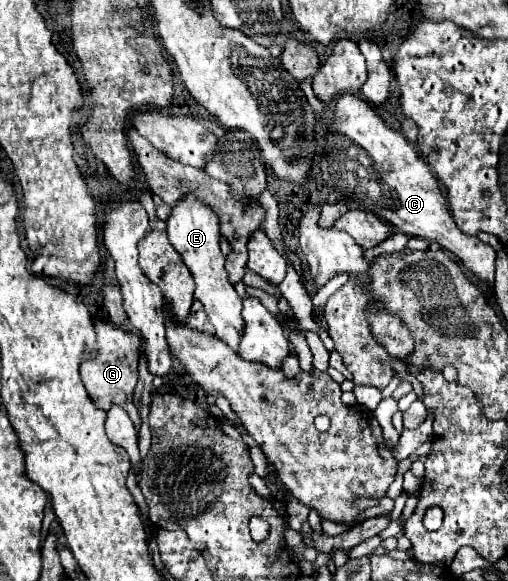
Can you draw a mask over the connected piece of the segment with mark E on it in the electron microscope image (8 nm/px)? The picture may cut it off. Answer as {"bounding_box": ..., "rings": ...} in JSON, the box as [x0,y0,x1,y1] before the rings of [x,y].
{"bounding_box":[166,193,244,349],"rings":[[[184,193],[184,197],[176,205],[172,205],[172,213],[166,221],[166,231],[168,231],[170,243],[180,253],[184,265],[190,269],[194,277],[194,283],[196,283],[194,297],[202,301],[206,315],[216,329],[216,337],[220,337],[232,349],[236,349],[238,339],[244,329],[244,321],[240,315],[242,299],[236,295],[234,287],[228,283],[228,273],[224,269],[226,257],[222,255],[220,245],[218,245],[220,243],[220,223],[218,223],[216,213],[212,213],[210,205],[204,205],[204,201],[200,201],[194,193]]]}

